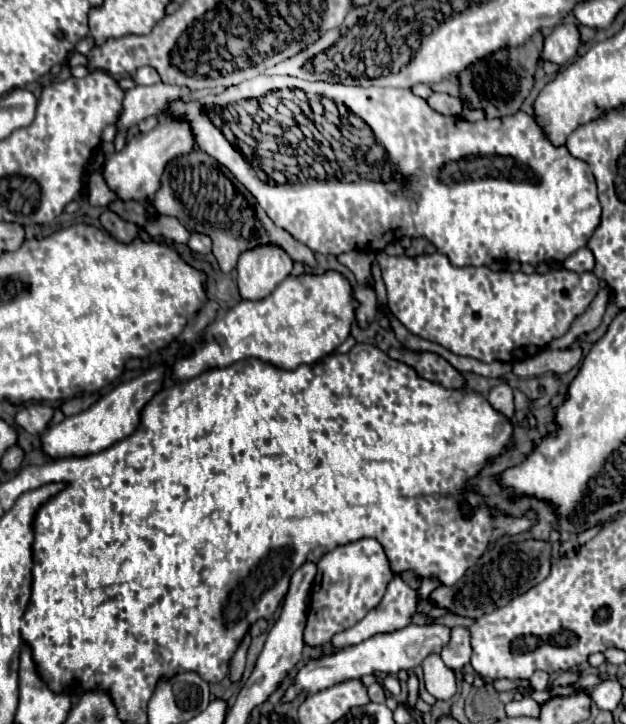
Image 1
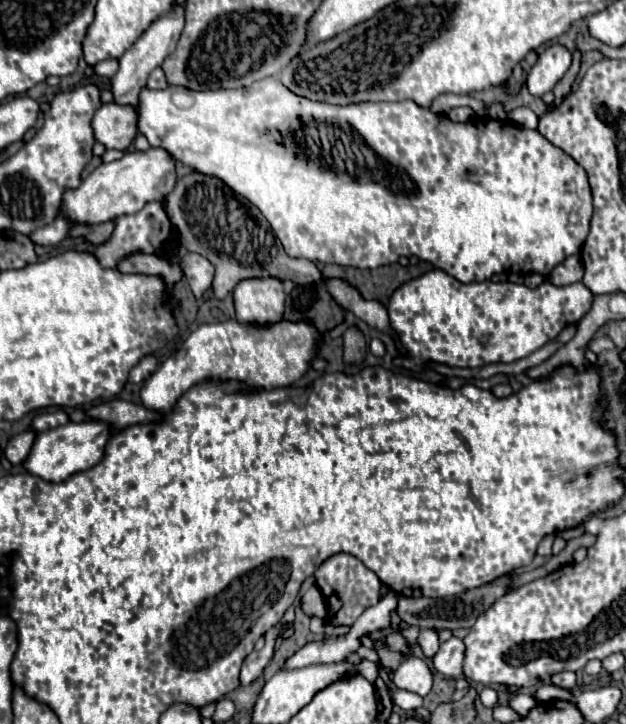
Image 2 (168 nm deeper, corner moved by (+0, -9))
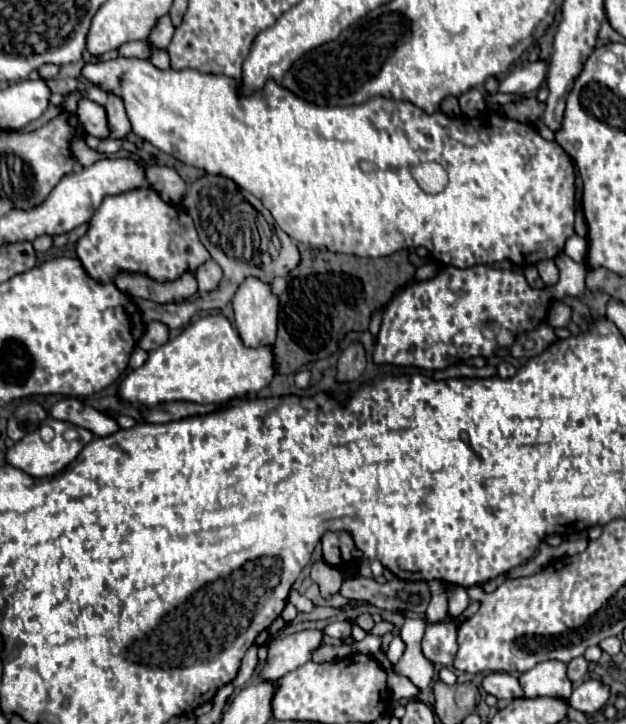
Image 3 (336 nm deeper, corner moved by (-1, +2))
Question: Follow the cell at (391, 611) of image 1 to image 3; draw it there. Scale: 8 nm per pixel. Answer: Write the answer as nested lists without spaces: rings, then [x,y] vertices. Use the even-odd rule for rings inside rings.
[[[301,630],[295,634],[281,636],[269,644],[269,656],[261,670],[263,680],[279,680],[295,668],[311,660],[311,654],[323,644],[321,630]]]

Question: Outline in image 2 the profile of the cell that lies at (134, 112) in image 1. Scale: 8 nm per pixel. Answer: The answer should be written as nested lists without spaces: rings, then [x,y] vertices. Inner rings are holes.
[[[108,103],[102,105],[92,117],[94,139],[106,149],[126,151],[136,137],[138,113],[136,107]]]

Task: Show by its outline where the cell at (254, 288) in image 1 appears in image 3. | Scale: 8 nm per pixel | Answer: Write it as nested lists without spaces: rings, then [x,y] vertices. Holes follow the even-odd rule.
[[[255,276],[243,280],[233,296],[235,328],[245,346],[265,346],[275,342],[279,296],[271,290],[269,282]]]

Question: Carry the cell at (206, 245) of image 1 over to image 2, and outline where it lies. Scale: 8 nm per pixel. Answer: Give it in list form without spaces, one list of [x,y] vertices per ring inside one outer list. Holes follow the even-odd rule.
[[[188,253],[182,259],[182,269],[184,269],[184,275],[186,275],[190,287],[192,287],[194,297],[200,299],[212,287],[212,279],[214,279],[212,263],[202,255]]]

